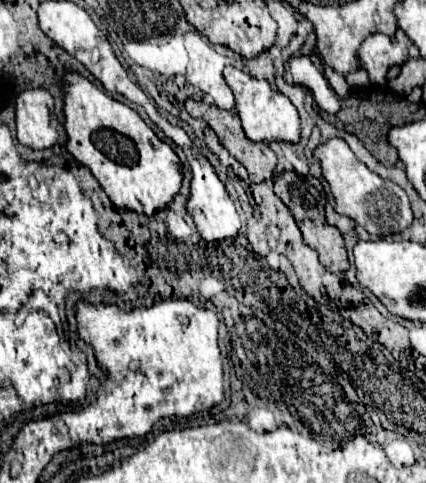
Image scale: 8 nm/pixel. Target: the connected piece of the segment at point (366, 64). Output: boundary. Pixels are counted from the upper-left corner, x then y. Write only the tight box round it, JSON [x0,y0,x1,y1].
[358,30,408,86]

